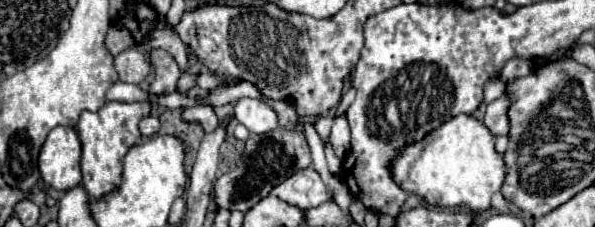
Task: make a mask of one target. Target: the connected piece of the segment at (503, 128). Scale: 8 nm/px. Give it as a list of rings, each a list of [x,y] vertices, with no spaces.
[[[509,95],[499,97],[497,101],[487,105],[483,123],[489,127],[493,135],[505,135],[509,133],[509,119],[507,119],[507,103],[511,103]]]

